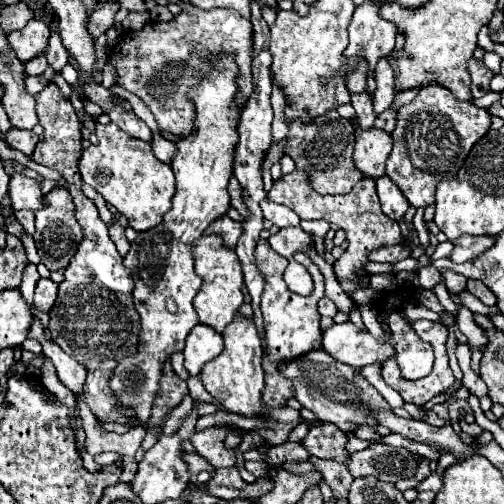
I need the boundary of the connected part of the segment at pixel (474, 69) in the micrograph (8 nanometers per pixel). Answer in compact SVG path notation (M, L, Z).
M470 59L468 61L468 73L470 73L470 79L472 79L472 97L482 97L490 91L490 79L494 77L494 73L478 59Z

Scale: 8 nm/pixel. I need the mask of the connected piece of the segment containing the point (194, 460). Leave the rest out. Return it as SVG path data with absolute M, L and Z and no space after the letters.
M182 453L182 459L186 461L188 471L190 471L190 483L196 483L196 475L198 475L200 471L208 471L208 469L212 469L210 463L208 463L204 457L196 455L196 453Z

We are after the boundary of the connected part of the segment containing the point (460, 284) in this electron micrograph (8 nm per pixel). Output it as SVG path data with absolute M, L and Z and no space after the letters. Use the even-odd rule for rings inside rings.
M440 269L440 273L444 277L444 283L446 283L448 291L452 291L452 293L462 293L464 291L464 285L466 285L468 279L464 279L458 273L452 273L450 269Z

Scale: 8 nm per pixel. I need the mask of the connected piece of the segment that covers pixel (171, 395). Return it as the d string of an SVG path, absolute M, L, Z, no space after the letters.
M170 361L164 363L162 367L162 379L160 379L160 391L156 395L156 401L154 401L154 407L152 407L152 415L150 415L150 421L148 423L142 423L144 429L152 429L152 427L158 427L164 419L164 415L168 411L172 411L174 407L178 407L184 399L184 395L188 395L188 387L184 383L184 379L180 379Z

